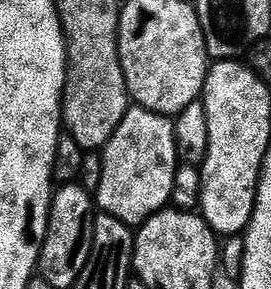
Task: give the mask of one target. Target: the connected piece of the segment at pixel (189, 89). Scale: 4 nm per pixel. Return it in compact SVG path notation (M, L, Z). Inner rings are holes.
M118 23L118 57L131 102L160 117L176 117L188 103L199 100L209 66L206 37L196 25L124 25Z

